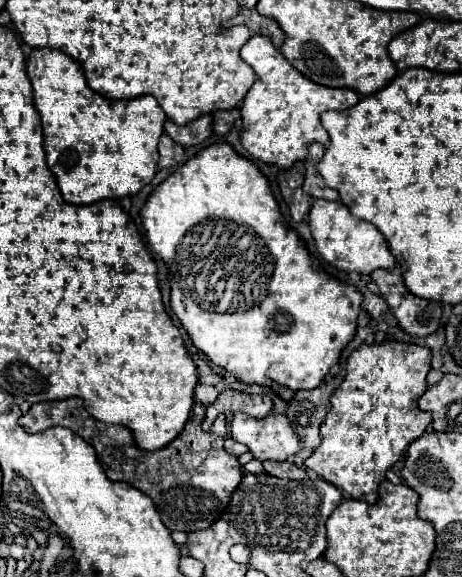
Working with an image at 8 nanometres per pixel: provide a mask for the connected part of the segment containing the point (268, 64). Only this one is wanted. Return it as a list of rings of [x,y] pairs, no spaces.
[[[251,36],[249,42],[241,48],[241,58],[257,74],[255,84],[239,108],[243,120],[241,144],[255,160],[289,170],[295,162],[307,158],[307,148],[311,142],[329,142],[327,132],[319,120],[321,112],[345,110],[359,102],[359,96],[353,90],[325,88],[307,80],[265,36]]]

